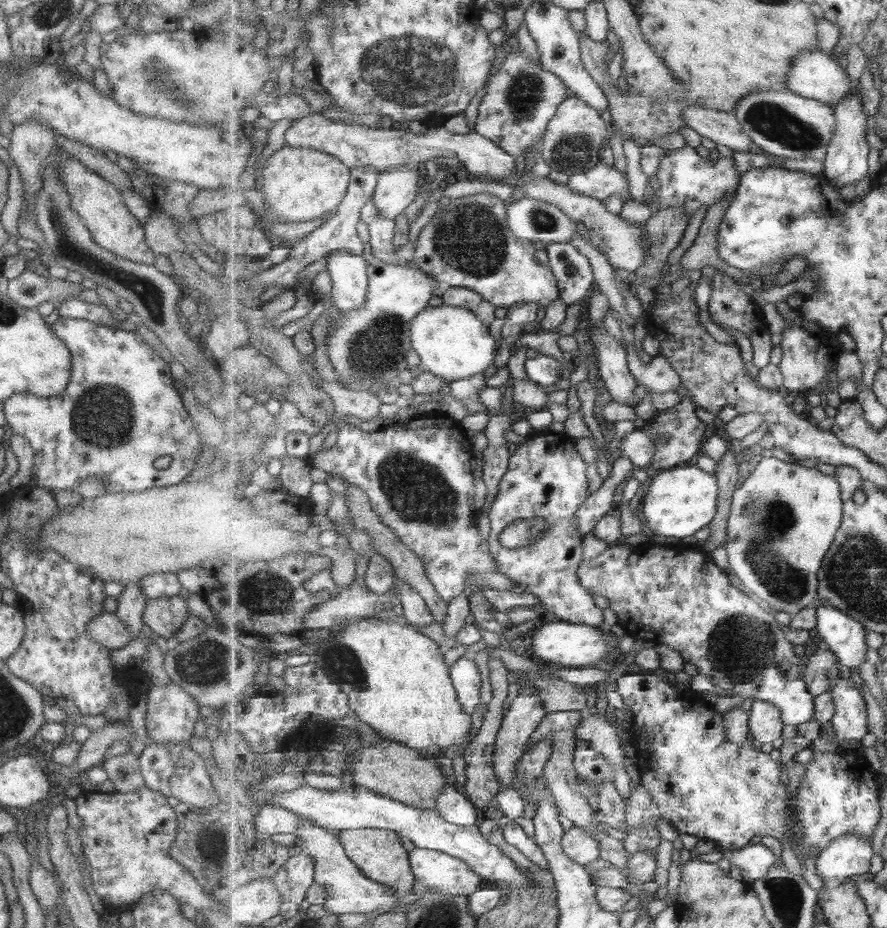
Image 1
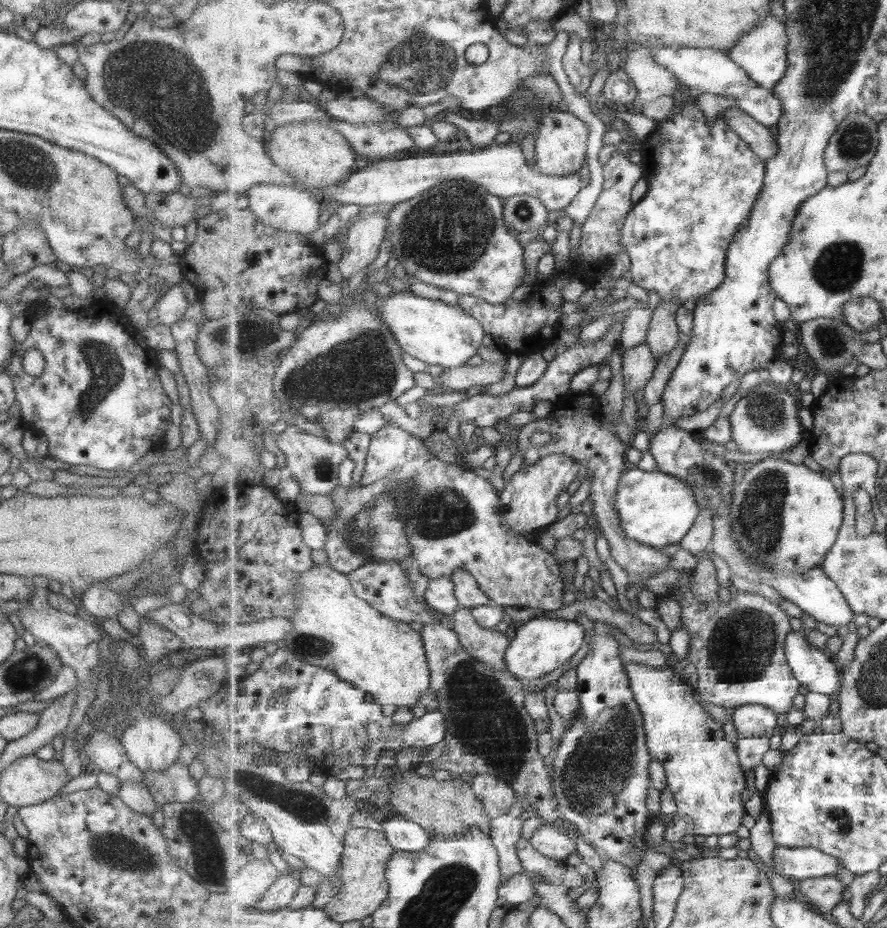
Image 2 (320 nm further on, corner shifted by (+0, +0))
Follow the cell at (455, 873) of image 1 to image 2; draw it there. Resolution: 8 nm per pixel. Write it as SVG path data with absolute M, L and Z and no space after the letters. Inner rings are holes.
M396 813L382 824L383 831L396 850L409 852L425 850L433 837L420 824Z

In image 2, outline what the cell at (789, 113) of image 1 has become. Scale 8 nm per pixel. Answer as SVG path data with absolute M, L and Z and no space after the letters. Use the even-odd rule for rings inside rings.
M655 46L653 50L653 59L657 65L661 65L670 70L677 81L688 87L692 92L711 93L726 98L736 100L737 106L747 111L757 122L765 126L777 126L783 116L783 103L778 97L775 97L774 91L769 91L759 87L746 70L743 70L737 62L734 62L728 52L715 50L715 48L681 48L681 46L669 46L661 48Z

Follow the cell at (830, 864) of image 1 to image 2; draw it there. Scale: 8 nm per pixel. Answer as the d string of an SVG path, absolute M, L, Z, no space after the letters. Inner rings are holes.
M777 846L774 850L776 872L791 880L833 876L841 868L838 858L817 848L791 848Z

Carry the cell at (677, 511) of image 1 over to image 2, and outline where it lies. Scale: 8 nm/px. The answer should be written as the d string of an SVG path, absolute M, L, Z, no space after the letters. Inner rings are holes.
M638 466L628 467L618 484L617 512L621 515L627 537L661 550L671 544L678 544L691 530L701 510L695 498L695 491L676 476L660 470L647 472Z

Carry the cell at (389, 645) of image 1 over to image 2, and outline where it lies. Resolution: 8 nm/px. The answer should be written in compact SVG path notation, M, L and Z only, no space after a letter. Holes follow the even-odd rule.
M317 565L294 586L298 590L296 611L292 614L293 632L285 636L287 650L291 650L303 662L335 671L339 678L366 690L383 706L393 704L397 708L410 708L417 702L425 702L431 682L430 663L420 631L415 632L407 622L395 620L382 611L372 608L370 603L358 598L349 582L349 576L330 568Z

